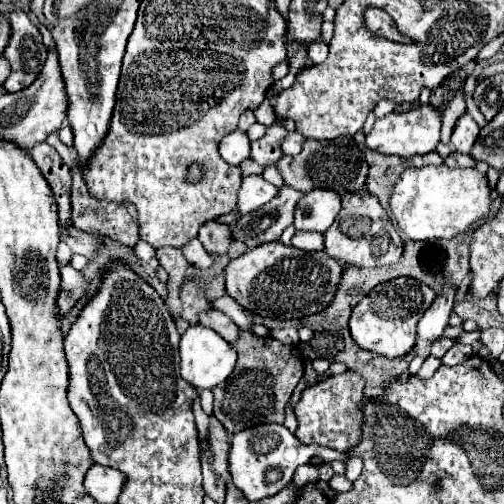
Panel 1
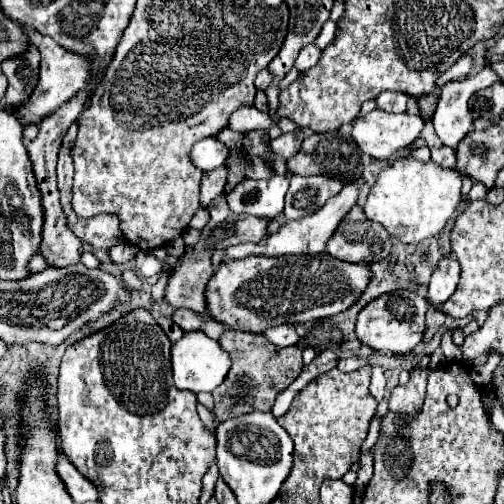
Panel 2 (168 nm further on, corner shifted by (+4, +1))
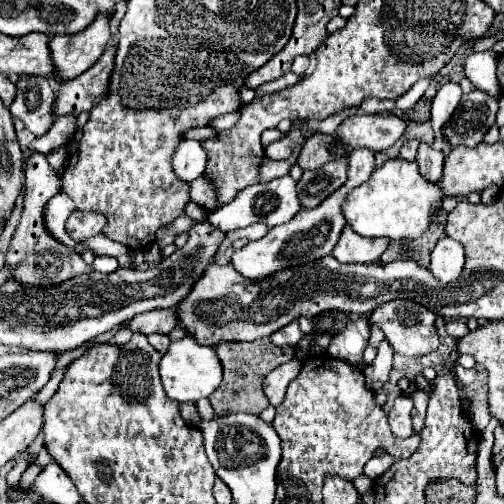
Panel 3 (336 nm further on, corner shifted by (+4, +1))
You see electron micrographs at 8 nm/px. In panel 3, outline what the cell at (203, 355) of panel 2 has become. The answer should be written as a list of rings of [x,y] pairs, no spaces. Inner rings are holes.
[[[185,336],[181,340],[175,340],[169,350],[165,352],[161,364],[159,364],[161,380],[165,394],[177,402],[197,402],[199,398],[207,398],[213,390],[219,388],[223,370],[221,360],[213,346],[199,344],[193,336]]]

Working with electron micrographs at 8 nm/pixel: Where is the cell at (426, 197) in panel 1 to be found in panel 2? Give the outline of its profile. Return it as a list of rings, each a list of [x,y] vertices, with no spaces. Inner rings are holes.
[[[411,156],[397,158],[379,176],[363,204],[367,220],[381,224],[389,236],[401,242],[421,242],[441,234],[447,220],[461,204],[461,176],[455,170],[441,168],[435,162],[421,162]]]

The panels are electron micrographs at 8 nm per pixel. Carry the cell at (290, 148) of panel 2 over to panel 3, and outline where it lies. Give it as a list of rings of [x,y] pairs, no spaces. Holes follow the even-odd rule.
[[[291,128],[281,140],[271,142],[271,144],[265,148],[265,156],[273,158],[273,160],[287,160],[301,142],[303,142],[303,132]]]

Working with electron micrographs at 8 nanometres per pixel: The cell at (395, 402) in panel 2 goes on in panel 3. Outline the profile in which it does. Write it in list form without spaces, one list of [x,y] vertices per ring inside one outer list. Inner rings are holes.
[[[417,388],[417,390],[411,394],[411,400],[413,400],[413,404],[415,404],[413,428],[419,432],[419,430],[423,428],[423,420],[425,420],[425,410],[427,410],[427,400],[429,400],[429,394]]]

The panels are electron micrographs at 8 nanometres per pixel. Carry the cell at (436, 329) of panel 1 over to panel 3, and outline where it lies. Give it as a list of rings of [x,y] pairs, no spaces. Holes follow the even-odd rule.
[[[441,238],[431,252],[431,274],[441,282],[441,284],[451,284],[453,280],[459,278],[461,270],[465,264],[465,252],[459,242],[453,238]]]

